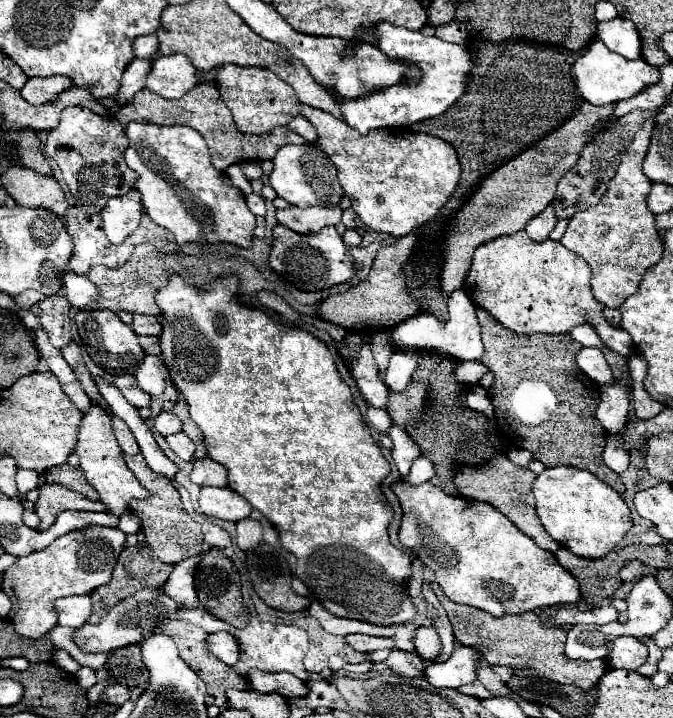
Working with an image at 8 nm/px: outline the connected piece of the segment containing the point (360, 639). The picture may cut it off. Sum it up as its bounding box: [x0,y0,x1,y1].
[346,635,392,653]

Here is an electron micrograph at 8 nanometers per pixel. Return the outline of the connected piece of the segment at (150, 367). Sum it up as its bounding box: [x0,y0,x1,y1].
[136,355,166,397]

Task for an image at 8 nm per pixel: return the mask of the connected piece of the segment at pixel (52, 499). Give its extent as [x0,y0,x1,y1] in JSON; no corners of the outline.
[36,483,106,531]

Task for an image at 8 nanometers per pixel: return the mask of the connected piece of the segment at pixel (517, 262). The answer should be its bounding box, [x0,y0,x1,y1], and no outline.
[464,231,634,357]

